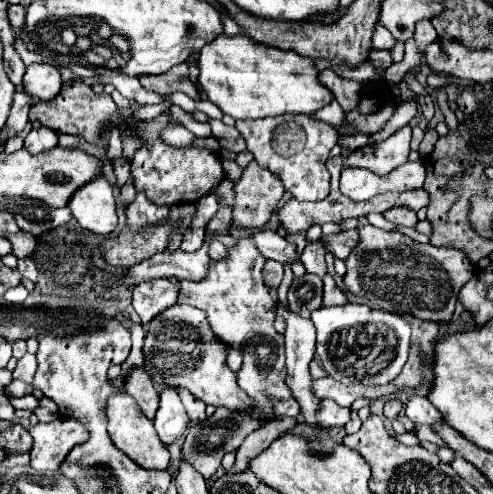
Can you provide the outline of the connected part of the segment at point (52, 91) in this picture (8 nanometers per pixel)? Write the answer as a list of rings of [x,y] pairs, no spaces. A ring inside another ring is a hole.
[[[33,63],[27,67],[27,73],[23,77],[23,87],[27,93],[41,101],[51,101],[61,91],[61,75],[59,67],[49,63]]]

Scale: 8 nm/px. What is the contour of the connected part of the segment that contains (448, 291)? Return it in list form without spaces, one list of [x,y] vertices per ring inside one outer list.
[[[361,225],[359,243],[345,259],[347,273],[343,283],[349,293],[361,297],[373,309],[409,313],[429,321],[449,321],[455,311],[459,289],[473,277],[475,267],[467,255],[451,247],[417,245],[399,231],[383,231]]]

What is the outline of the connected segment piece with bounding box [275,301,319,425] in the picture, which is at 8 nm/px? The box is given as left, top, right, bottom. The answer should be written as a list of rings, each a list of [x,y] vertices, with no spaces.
[[[275,301],[275,315],[285,321],[285,355],[287,355],[287,373],[289,373],[289,385],[293,389],[293,397],[301,405],[301,413],[305,415],[305,421],[309,425],[319,425],[315,419],[315,411],[319,405],[319,399],[313,397],[311,391],[311,375],[309,375],[309,363],[315,353],[315,325],[309,319],[303,319],[301,315],[293,313],[289,307],[285,307],[281,301]]]

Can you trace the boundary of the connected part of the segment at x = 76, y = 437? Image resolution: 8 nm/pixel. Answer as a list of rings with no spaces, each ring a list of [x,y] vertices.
[[[61,417],[51,423],[39,423],[29,427],[29,431],[33,437],[31,467],[37,471],[57,471],[73,445],[85,443],[89,439],[87,427],[69,417]]]

